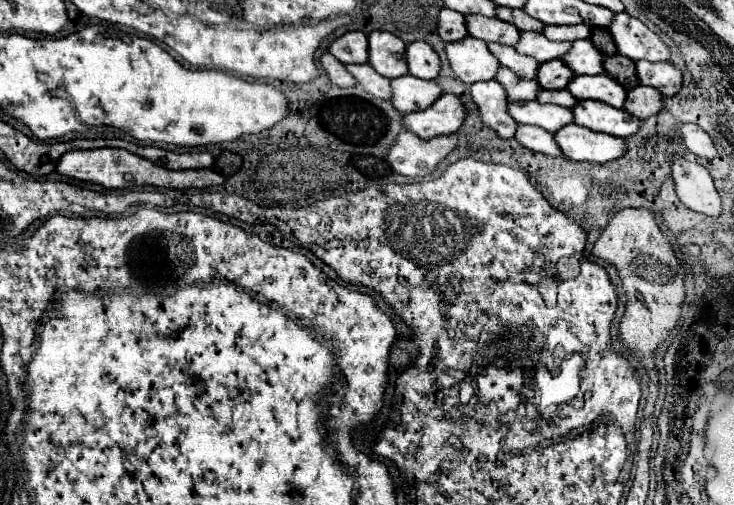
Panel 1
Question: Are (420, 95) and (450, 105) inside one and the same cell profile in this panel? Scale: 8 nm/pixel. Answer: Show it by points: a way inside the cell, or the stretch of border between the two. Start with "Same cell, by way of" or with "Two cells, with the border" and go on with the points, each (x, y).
Two cells, with the border (401, 115), (410, 112), (417, 112), (418, 110), (428, 108), (428, 106), (431, 106), (441, 96), (441, 93), (443, 93)

